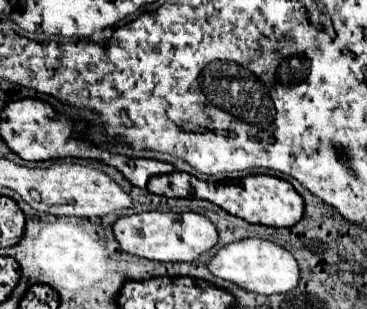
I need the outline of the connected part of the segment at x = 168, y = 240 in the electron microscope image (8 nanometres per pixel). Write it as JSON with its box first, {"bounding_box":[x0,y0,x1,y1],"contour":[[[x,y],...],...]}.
{"bounding_box":[113,212,217,262],"contour":[[[141,212],[121,216],[113,224],[113,236],[121,250],[157,262],[193,262],[207,254],[217,244],[215,226],[201,214],[171,214],[171,212]]]}

